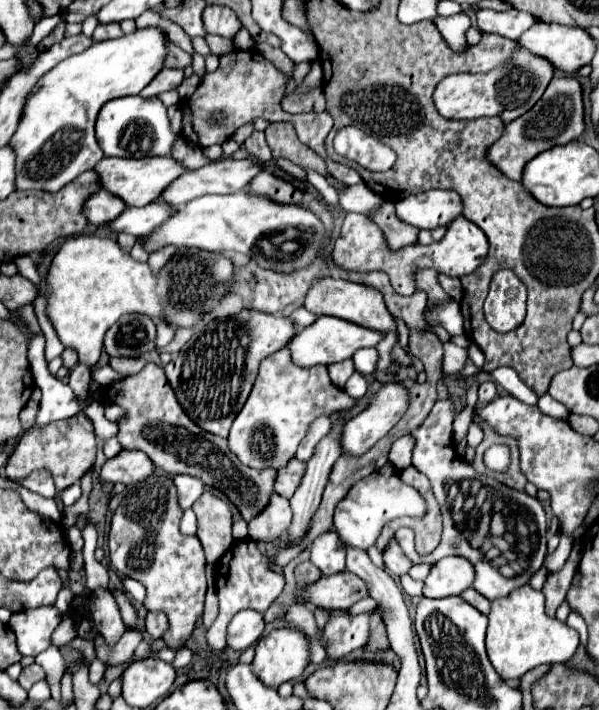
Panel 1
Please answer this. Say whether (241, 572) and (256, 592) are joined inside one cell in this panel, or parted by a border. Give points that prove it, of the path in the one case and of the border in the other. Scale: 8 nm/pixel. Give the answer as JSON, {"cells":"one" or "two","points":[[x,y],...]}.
{"cells":"one","points":[[247,583]]}

